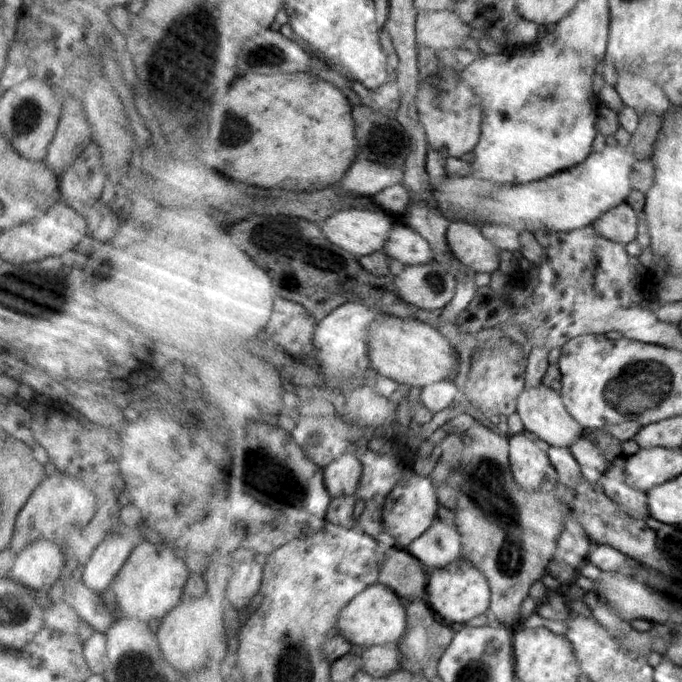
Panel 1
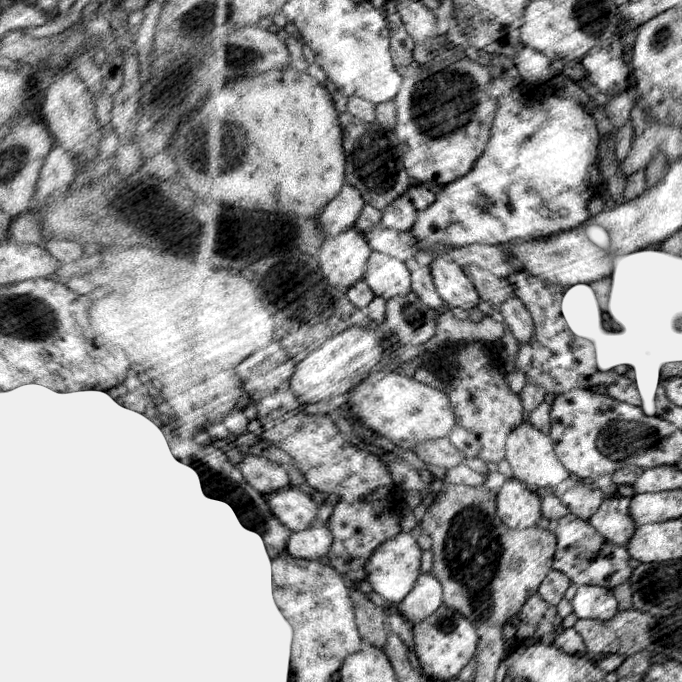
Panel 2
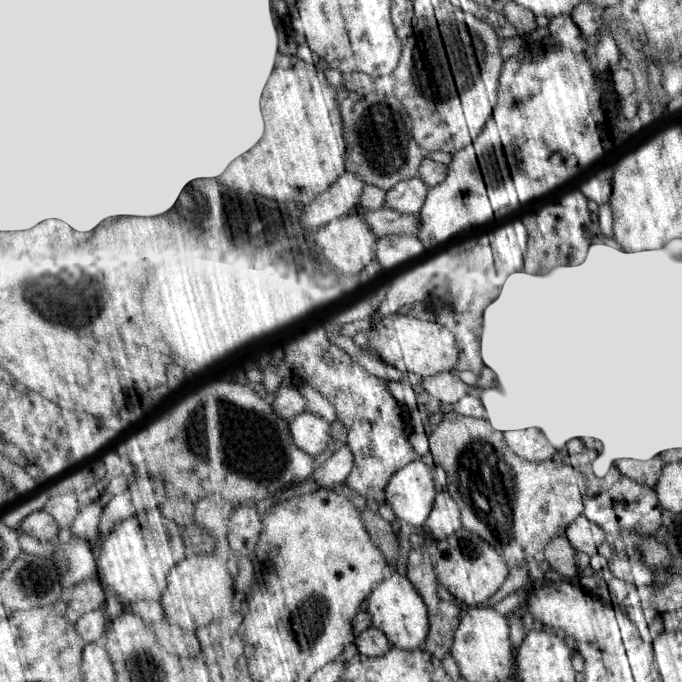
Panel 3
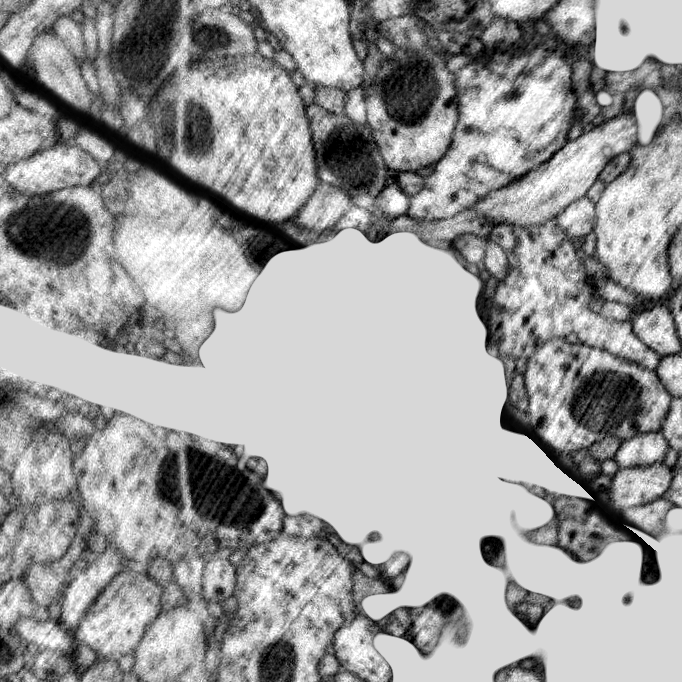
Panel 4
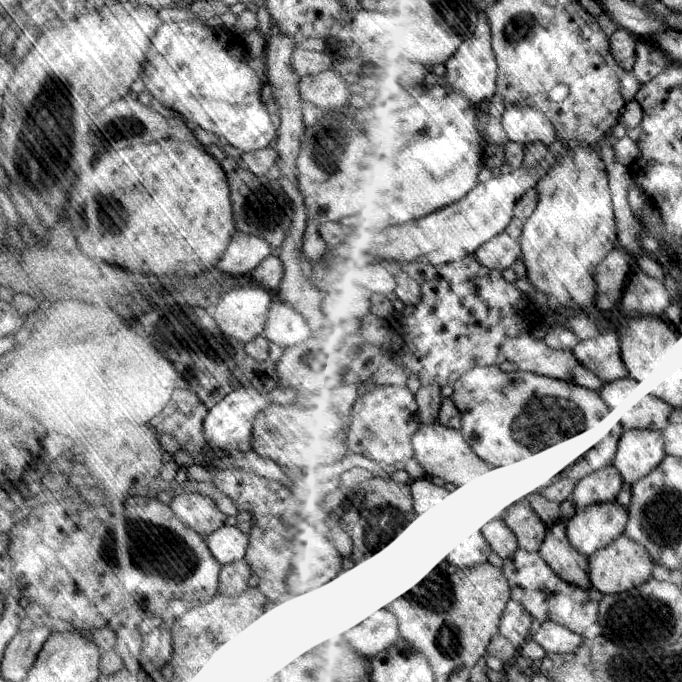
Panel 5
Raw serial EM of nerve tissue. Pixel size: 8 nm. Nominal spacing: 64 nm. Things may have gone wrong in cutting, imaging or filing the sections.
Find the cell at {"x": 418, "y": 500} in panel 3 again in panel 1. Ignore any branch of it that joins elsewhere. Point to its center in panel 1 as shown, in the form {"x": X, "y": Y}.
{"x": 410, "y": 509}

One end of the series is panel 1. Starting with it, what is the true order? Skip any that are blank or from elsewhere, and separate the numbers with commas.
1, 5, 4, 2, 3

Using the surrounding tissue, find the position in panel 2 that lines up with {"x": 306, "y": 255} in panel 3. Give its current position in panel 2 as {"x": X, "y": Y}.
{"x": 301, "y": 266}

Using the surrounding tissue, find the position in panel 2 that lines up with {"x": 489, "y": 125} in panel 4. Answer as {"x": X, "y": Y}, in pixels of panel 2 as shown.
{"x": 514, "y": 163}

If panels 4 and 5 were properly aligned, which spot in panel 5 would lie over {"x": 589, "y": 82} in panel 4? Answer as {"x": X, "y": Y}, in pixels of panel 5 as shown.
{"x": 489, "y": 129}

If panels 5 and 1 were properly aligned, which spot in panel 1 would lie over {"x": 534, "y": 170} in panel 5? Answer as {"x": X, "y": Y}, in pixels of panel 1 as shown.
{"x": 650, "y": 138}

